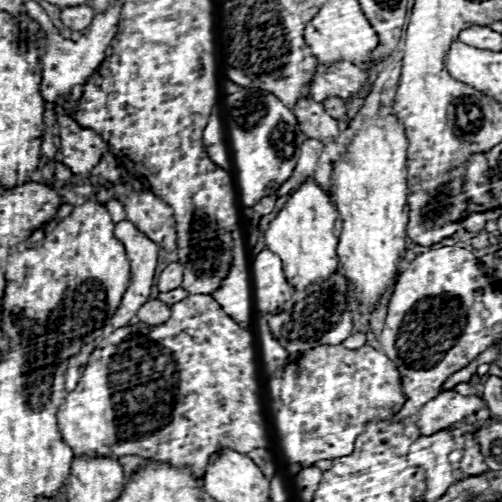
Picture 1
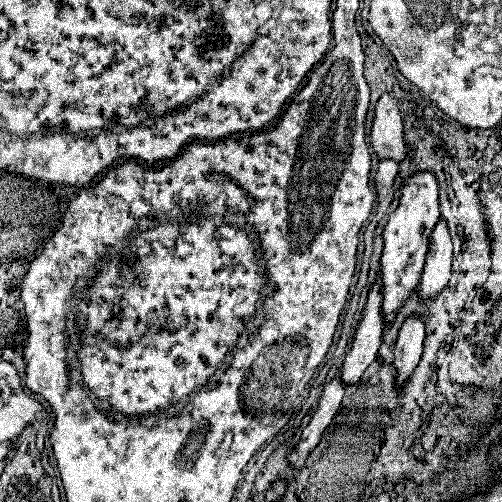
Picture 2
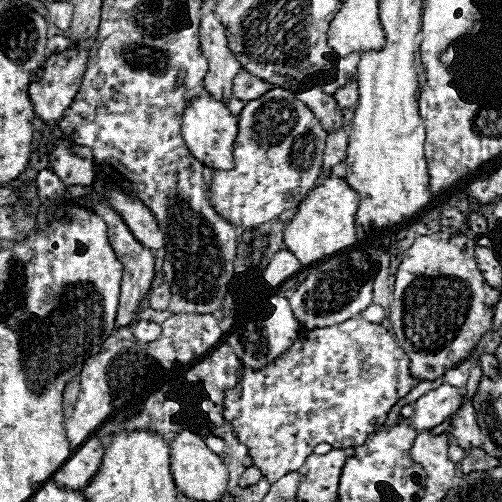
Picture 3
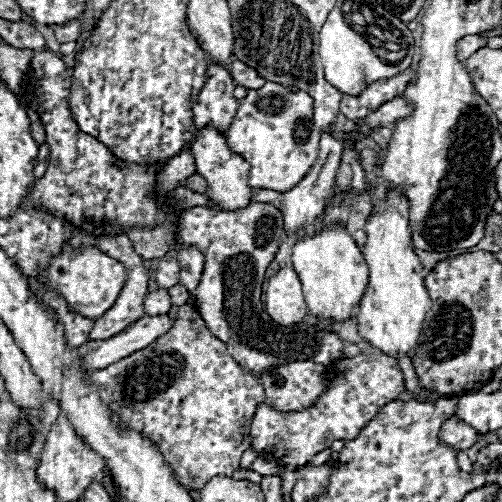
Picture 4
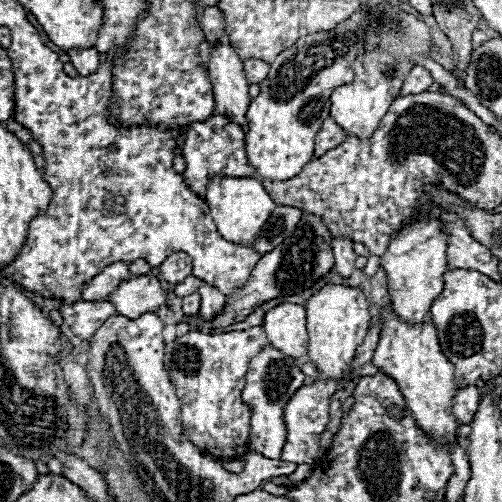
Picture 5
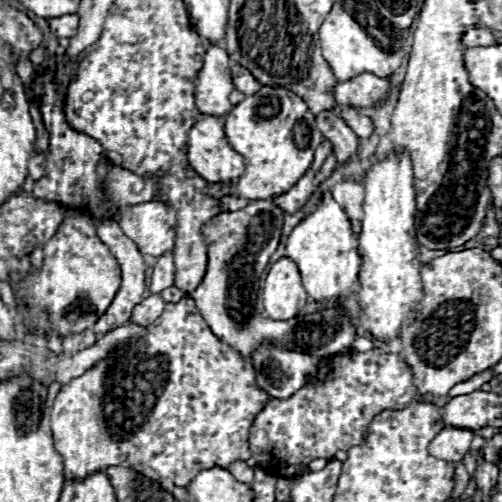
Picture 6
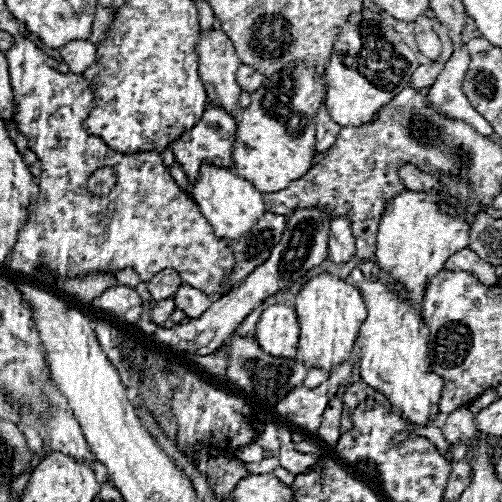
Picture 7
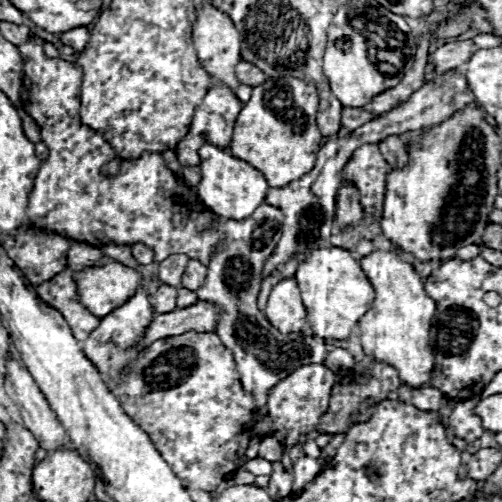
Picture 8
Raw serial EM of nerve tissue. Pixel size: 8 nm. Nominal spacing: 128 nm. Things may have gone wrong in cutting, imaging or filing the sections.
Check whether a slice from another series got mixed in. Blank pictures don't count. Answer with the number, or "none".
2

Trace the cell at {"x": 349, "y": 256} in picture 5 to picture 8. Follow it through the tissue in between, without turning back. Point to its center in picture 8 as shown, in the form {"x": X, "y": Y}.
{"x": 349, "y": 211}

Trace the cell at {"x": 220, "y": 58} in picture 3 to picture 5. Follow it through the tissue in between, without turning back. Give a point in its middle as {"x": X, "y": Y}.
{"x": 215, "y": 147}

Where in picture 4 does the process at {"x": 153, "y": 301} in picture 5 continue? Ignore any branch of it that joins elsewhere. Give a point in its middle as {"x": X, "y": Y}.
{"x": 90, "y": 281}

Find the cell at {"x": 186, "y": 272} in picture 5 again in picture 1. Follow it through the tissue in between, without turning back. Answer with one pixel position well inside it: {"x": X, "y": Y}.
{"x": 171, "y": 278}

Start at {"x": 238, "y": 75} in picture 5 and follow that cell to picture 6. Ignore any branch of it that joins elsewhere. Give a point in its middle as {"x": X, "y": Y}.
{"x": 206, "y": 1}

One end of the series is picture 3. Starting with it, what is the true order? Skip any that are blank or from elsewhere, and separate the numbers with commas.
3, 1, 6, 4, 8, 7, 5

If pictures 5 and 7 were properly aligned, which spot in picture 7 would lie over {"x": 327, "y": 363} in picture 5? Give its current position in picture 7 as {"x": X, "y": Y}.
{"x": 319, "y": 376}

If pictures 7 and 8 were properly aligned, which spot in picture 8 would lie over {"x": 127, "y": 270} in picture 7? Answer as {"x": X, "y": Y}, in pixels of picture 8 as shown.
{"x": 138, "y": 253}

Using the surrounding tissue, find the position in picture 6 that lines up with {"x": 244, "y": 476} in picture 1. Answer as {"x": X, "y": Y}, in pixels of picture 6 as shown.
{"x": 218, "y": 481}

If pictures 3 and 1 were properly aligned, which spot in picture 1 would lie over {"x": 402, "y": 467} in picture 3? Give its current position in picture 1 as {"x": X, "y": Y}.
{"x": 391, "y": 477}

